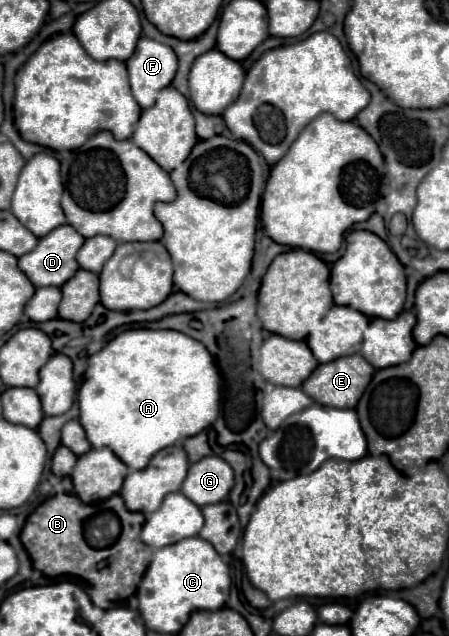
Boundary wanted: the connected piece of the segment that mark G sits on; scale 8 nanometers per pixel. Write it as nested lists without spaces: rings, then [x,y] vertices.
[[[204,457],[190,465],[188,477],[182,485],[182,495],[186,495],[198,507],[220,503],[228,497],[234,485],[234,471],[222,457]]]

